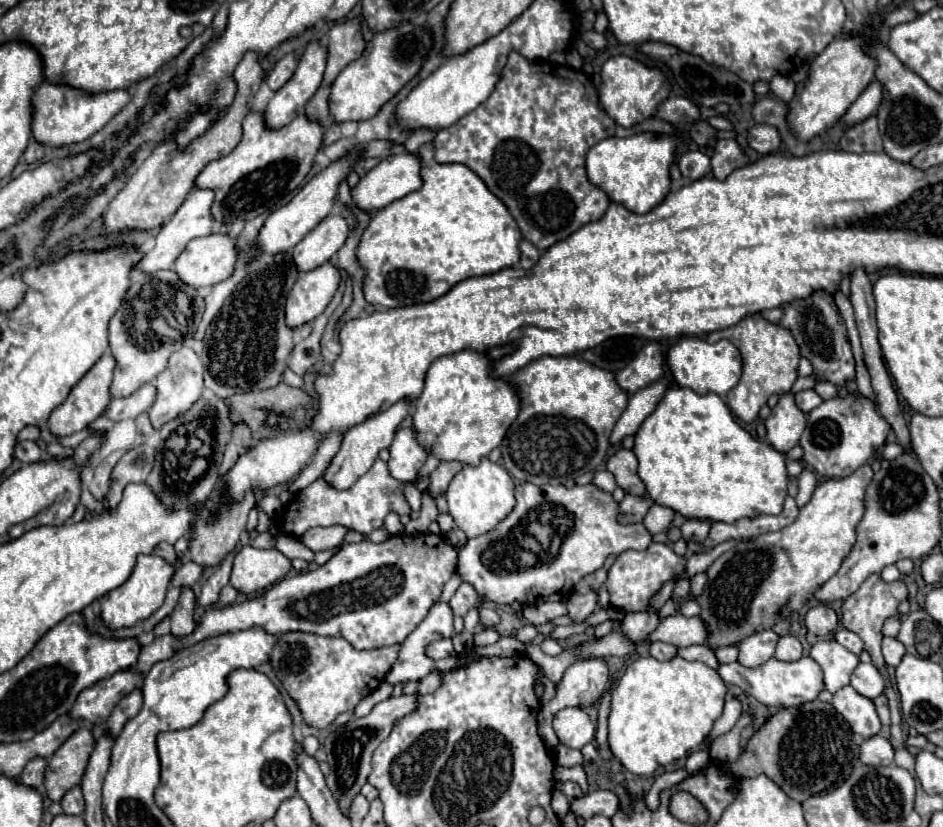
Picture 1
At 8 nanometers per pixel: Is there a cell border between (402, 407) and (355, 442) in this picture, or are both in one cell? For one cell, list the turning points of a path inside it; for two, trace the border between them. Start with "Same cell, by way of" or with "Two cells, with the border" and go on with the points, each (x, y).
Same cell, by way of (379, 427)

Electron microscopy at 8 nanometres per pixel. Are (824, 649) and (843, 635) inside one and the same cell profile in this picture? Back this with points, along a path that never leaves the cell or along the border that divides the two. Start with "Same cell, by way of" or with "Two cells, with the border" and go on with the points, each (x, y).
Two cells, with the border (833, 636), (841, 646), (844, 646), (849, 652), (853, 652), (853, 654), (859, 657)

